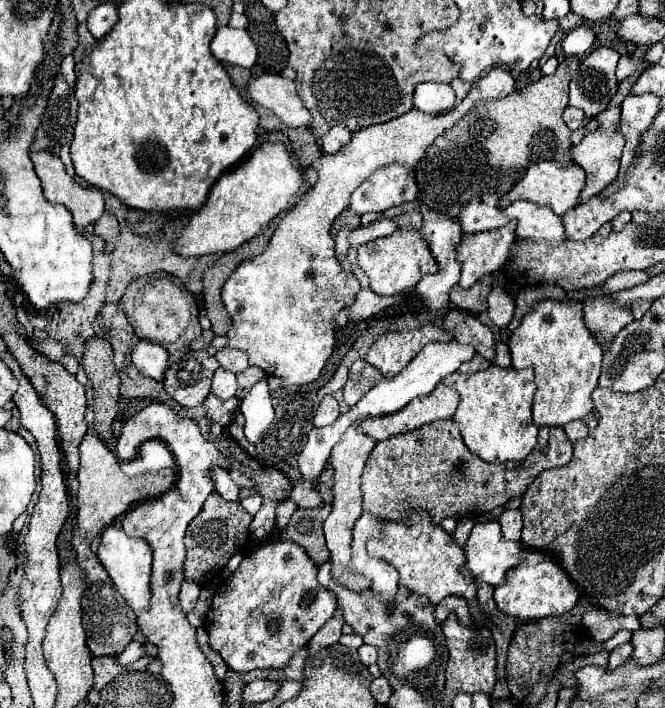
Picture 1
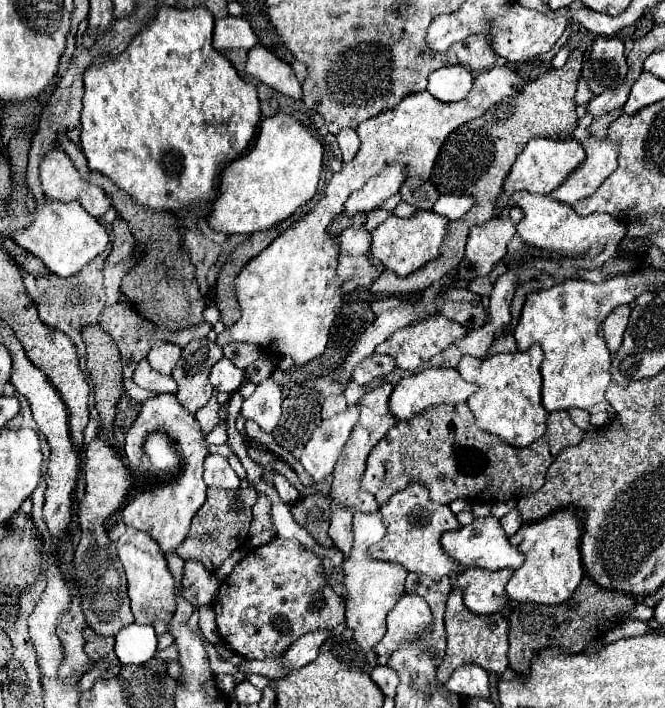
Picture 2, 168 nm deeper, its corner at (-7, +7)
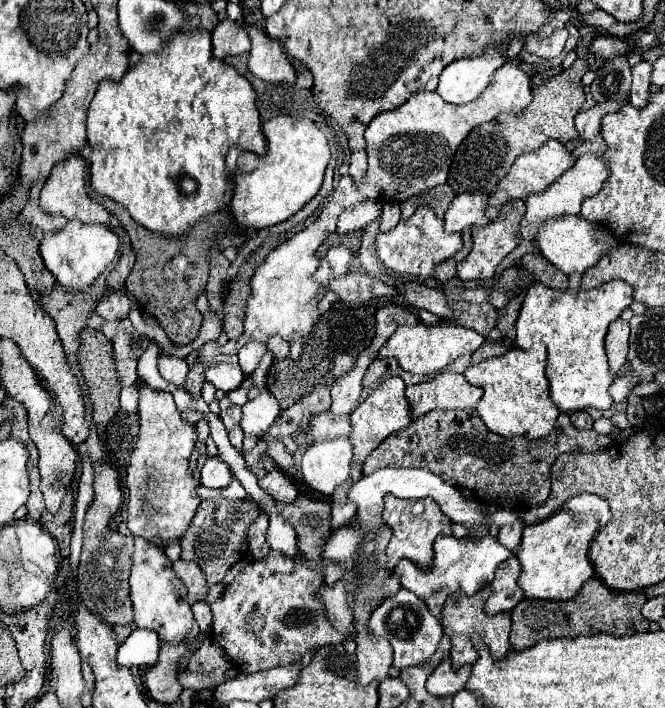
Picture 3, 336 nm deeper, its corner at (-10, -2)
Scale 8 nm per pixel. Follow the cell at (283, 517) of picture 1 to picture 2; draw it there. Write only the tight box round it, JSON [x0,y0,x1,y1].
[273,475,299,505]

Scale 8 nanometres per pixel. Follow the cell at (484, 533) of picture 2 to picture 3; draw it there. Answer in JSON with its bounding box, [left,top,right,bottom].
[394,536,512,600]

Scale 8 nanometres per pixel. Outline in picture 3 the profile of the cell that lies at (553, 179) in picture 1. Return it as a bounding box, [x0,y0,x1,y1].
[486,140,574,220]

